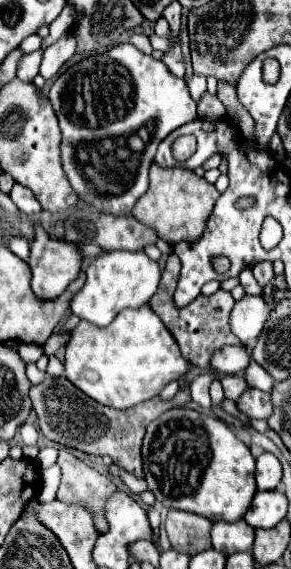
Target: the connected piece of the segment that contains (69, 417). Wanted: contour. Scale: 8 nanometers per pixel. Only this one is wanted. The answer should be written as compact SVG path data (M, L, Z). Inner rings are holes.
M46 377L40 385L34 385L30 389L30 399L32 399L34 411L38 413L40 431L46 439L90 455L110 455L116 465L136 475L142 475L140 447L142 447L142 437L146 433L146 425L156 417L160 417L162 413L170 411L170 407L174 409L174 407L188 405L190 391L188 391L188 385L184 383L176 393L176 397L170 401L162 401L160 397L154 397L136 407L118 411L90 399L80 389L76 389L66 377Z

